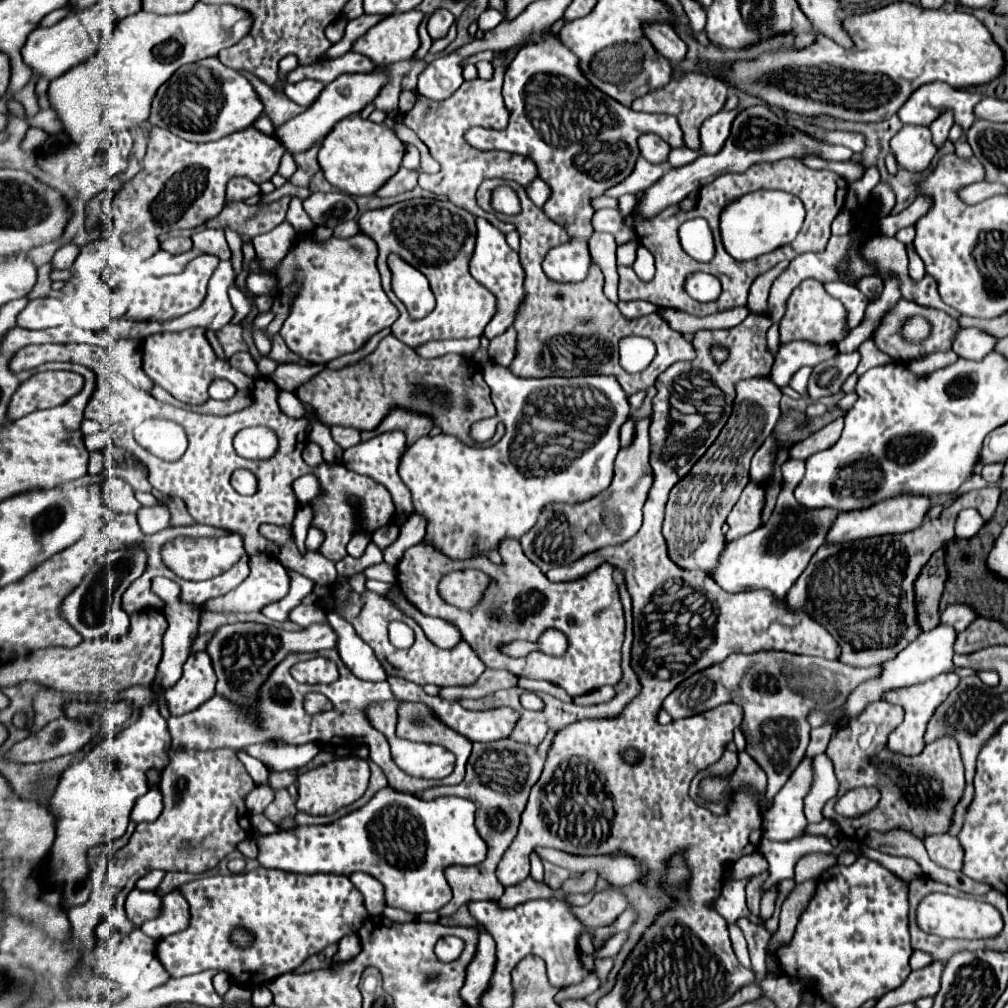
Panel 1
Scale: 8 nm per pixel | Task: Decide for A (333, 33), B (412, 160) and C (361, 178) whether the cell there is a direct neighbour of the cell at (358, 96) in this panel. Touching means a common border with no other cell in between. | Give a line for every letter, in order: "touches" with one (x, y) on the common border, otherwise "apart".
A: apart
B: apart
C: touches (336, 123)

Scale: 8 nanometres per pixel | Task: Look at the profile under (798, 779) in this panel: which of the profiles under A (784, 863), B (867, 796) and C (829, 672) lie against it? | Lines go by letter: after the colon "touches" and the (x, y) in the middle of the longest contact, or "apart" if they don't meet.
A: touches (783, 841)
B: apart
C: touches (788, 777)

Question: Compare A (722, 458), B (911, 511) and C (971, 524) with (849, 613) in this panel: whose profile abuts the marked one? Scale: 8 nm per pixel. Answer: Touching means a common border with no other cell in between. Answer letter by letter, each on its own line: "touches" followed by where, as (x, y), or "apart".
A: touches (803, 570)
B: touches (877, 535)
C: touches (958, 515)

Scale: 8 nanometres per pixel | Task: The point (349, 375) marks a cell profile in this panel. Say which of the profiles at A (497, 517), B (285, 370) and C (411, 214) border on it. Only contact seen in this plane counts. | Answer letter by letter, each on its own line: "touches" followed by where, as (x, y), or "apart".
A: touches (490, 390)
B: touches (310, 378)
C: touches (402, 341)

